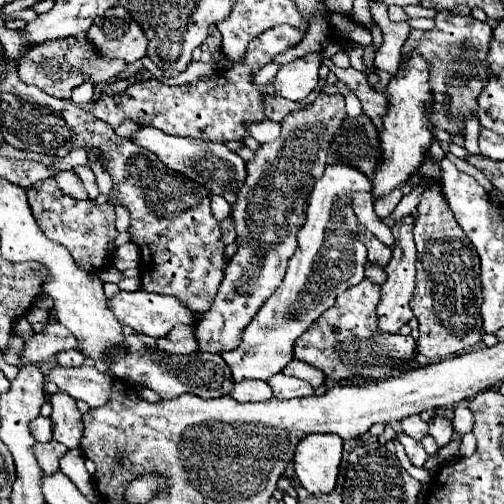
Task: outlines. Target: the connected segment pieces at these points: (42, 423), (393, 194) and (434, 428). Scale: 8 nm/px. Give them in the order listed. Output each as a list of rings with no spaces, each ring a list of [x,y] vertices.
[[[36,417],[32,423],[30,423],[30,431],[34,435],[36,441],[50,441],[52,439],[52,423],[48,417]]]
[[[394,189],[394,191],[390,191],[388,195],[376,197],[376,199],[374,199],[374,211],[376,211],[382,219],[386,219],[386,217],[392,213],[392,209],[398,205],[400,199],[402,199],[402,191],[400,191],[400,189]]]
[[[432,415],[430,419],[430,435],[436,439],[438,447],[448,445],[452,437],[452,421],[444,415]]]

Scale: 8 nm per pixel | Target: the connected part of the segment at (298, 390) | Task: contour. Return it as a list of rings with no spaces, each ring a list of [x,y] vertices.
[[[284,373],[272,375],[268,379],[268,383],[274,389],[274,395],[278,399],[292,399],[292,397],[308,397],[308,395],[314,395],[314,387],[310,387],[310,383],[306,383],[302,379],[286,377]]]

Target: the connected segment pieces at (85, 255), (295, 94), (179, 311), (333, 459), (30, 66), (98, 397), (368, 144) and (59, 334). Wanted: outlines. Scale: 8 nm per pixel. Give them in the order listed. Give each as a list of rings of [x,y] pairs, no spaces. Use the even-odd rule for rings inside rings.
[[[44,179],[34,183],[28,189],[28,203],[30,209],[36,217],[38,227],[44,231],[44,235],[60,245],[64,245],[70,255],[74,257],[74,263],[82,267],[84,271],[98,273],[110,263],[112,255],[112,245],[114,239],[118,237],[118,229],[114,225],[116,215],[114,215],[114,205],[104,203],[96,205],[92,199],[74,199],[70,195],[64,195],[56,183],[56,179]]]
[[[331,42],[328,47],[294,59],[292,63],[282,65],[282,69],[276,73],[274,79],[274,87],[276,87],[276,95],[286,97],[290,101],[304,101],[318,85],[318,65],[322,64],[322,55],[332,57],[341,50],[344,50],[346,45],[344,43]]]
[[[120,291],[118,295],[114,295],[110,299],[110,309],[114,311],[114,315],[118,317],[118,321],[122,325],[132,327],[138,333],[150,335],[154,339],[166,337],[170,333],[170,329],[174,329],[174,325],[188,325],[188,327],[196,327],[200,317],[196,311],[192,311],[190,307],[184,307],[184,303],[176,297],[168,297],[168,295],[158,295],[158,293],[148,293],[148,291]]]
[[[308,435],[294,453],[294,471],[300,485],[310,493],[332,493],[342,459],[338,435]]]
[[[70,37],[42,43],[38,47],[32,47],[20,61],[22,63],[18,63],[18,77],[26,85],[34,85],[58,99],[70,99],[72,89],[84,81],[92,81],[94,85],[108,83],[110,79],[118,77],[126,67],[124,61],[108,61],[98,57],[96,51],[92,51],[92,45],[86,43],[86,37]]]
[[[82,365],[76,369],[54,367],[46,375],[48,381],[54,381],[60,391],[68,393],[74,399],[86,401],[90,407],[100,407],[110,397],[112,379],[106,373],[100,373],[92,365]]]
[[[364,113],[354,119],[346,117],[338,129],[338,135],[334,135],[330,143],[328,153],[334,161],[356,167],[368,179],[374,179],[376,169],[382,165],[378,129]]]
[[[58,321],[46,325],[44,331],[34,333],[32,339],[24,345],[22,357],[24,363],[42,363],[52,359],[64,349],[74,349],[76,347],[76,337],[72,331],[66,331]]]

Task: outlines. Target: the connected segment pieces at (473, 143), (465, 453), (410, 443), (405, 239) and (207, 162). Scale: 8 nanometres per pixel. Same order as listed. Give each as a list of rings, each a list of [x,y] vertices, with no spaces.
[[[468,115],[465,123],[465,149],[470,155],[481,155],[478,147],[480,123],[477,117]]]
[[[472,433],[464,435],[464,437],[462,437],[462,443],[460,443],[460,457],[470,457],[470,455],[474,453],[474,449],[476,449],[476,439],[474,439],[474,435],[472,435]]]
[[[404,433],[396,435],[396,439],[404,445],[406,455],[410,457],[410,461],[412,461],[416,467],[422,467],[422,465],[424,465],[424,461],[428,459],[428,453],[424,451],[422,443],[420,443],[420,441],[416,441],[416,439],[410,439],[410,437],[408,437],[408,435],[404,435]]]
[[[406,215],[404,219],[396,221],[396,225],[392,227],[394,239],[396,239],[394,241],[394,255],[392,255],[390,263],[384,267],[388,279],[382,285],[382,299],[378,303],[378,317],[380,317],[378,329],[384,333],[398,333],[400,327],[404,323],[408,323],[412,317],[410,301],[412,301],[412,295],[416,291],[416,243],[414,243],[412,229],[414,229],[414,217],[412,215]]]
[[[142,127],[132,141],[160,157],[164,165],[168,165],[172,171],[184,173],[190,179],[202,183],[210,193],[224,195],[224,193],[236,193],[238,187],[242,187],[246,179],[246,161],[236,153],[230,151],[226,145],[220,143],[206,143],[200,139],[188,139],[188,137],[174,137],[154,127]]]

